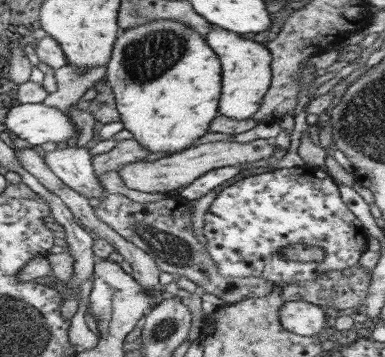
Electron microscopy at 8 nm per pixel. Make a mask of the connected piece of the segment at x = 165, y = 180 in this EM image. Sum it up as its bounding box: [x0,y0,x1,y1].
[116,138,279,193]

